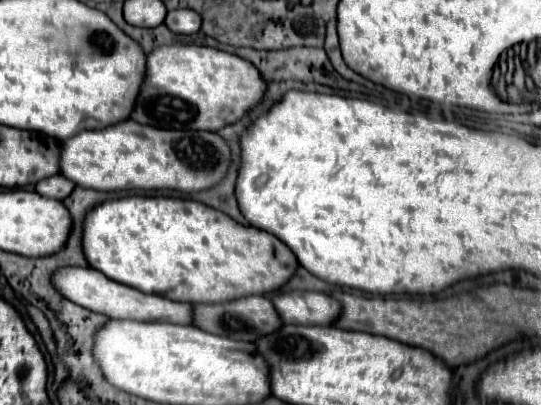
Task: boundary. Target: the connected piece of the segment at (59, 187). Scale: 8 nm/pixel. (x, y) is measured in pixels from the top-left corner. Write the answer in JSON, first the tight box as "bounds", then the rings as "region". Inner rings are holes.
{"bounds":[36,174,76,200],"region":[[[56,174],[56,176],[50,176],[50,178],[42,180],[42,182],[38,182],[38,184],[36,184],[36,192],[42,194],[42,196],[46,196],[46,198],[64,200],[64,198],[68,198],[68,196],[72,194],[74,186],[76,186],[76,184],[70,182],[66,176]]]}

